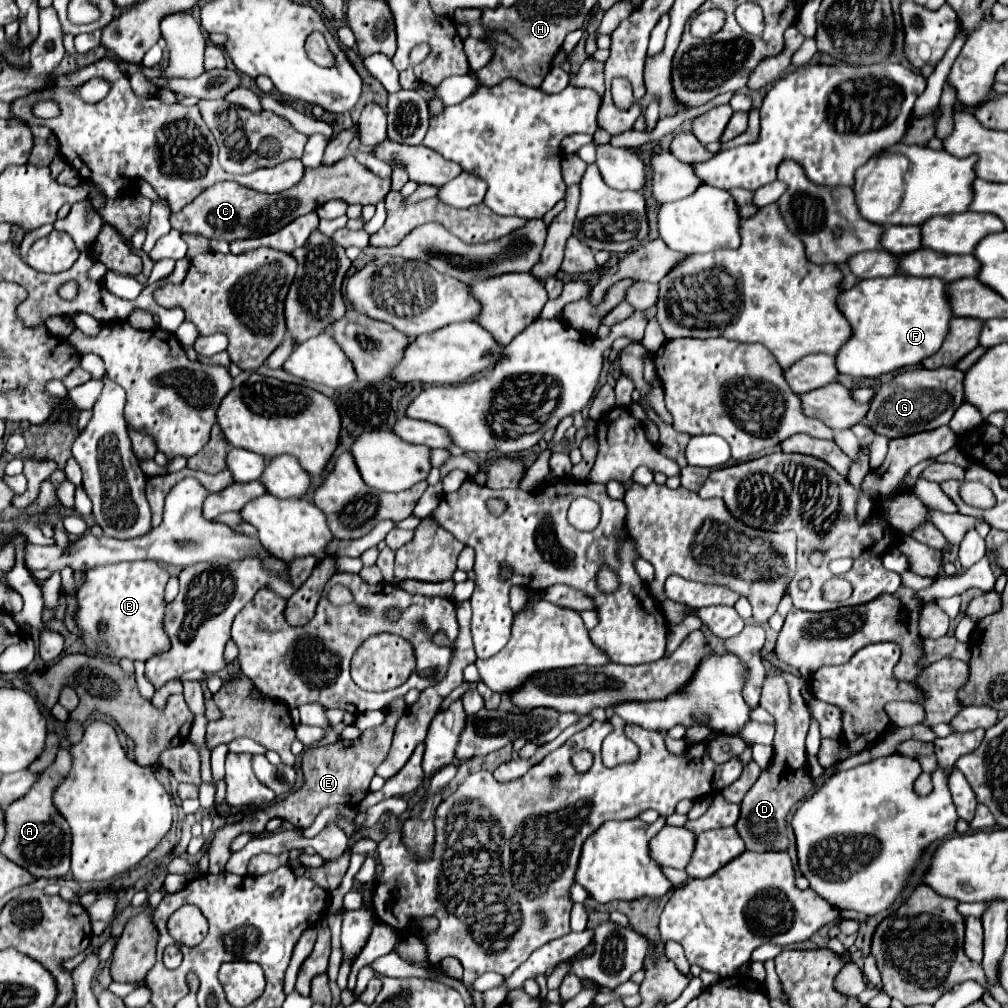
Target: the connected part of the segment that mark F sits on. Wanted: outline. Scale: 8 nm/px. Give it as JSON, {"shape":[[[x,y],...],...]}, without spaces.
{"shape":[[[904,274],[860,280],[854,288],[840,294],[838,308],[852,324],[852,338],[836,354],[836,366],[852,378],[876,378],[904,366],[920,364],[938,352],[950,332],[952,320],[944,280]]]}

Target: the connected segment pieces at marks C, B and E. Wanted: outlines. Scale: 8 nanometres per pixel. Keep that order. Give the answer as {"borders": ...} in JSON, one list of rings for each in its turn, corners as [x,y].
{"borders":[[[[346,156],[336,164],[320,164],[316,168],[306,168],[302,180],[292,186],[290,190],[278,194],[262,194],[252,188],[240,186],[238,182],[218,182],[204,190],[194,202],[184,206],[180,212],[172,212],[172,228],[178,232],[200,234],[214,240],[242,240],[242,238],[256,238],[272,234],[302,214],[320,208],[332,198],[346,200],[348,204],[378,204],[390,190],[390,178],[378,178],[354,156]]],[[[136,560],[88,568],[76,592],[76,626],[88,652],[100,658],[150,660],[170,648],[164,632],[164,588],[170,574],[154,560]]],[[[404,698],[394,700],[384,712],[386,712],[386,722],[378,728],[370,728],[364,730],[360,740],[356,742],[348,742],[348,740],[338,740],[336,744],[330,746],[314,746],[314,748],[306,748],[302,754],[302,776],[304,782],[298,790],[294,790],[292,794],[288,794],[286,798],[282,798],[280,802],[258,810],[258,820],[266,826],[266,822],[270,818],[286,818],[288,822],[292,822],[298,828],[306,828],[308,824],[312,824],[312,820],[316,818],[318,810],[326,808],[326,806],[334,806],[334,804],[360,804],[360,800],[368,794],[368,786],[370,780],[374,776],[376,766],[386,758],[390,742],[392,742],[392,732],[396,728],[396,722],[400,720],[400,716],[404,714]]]]}

